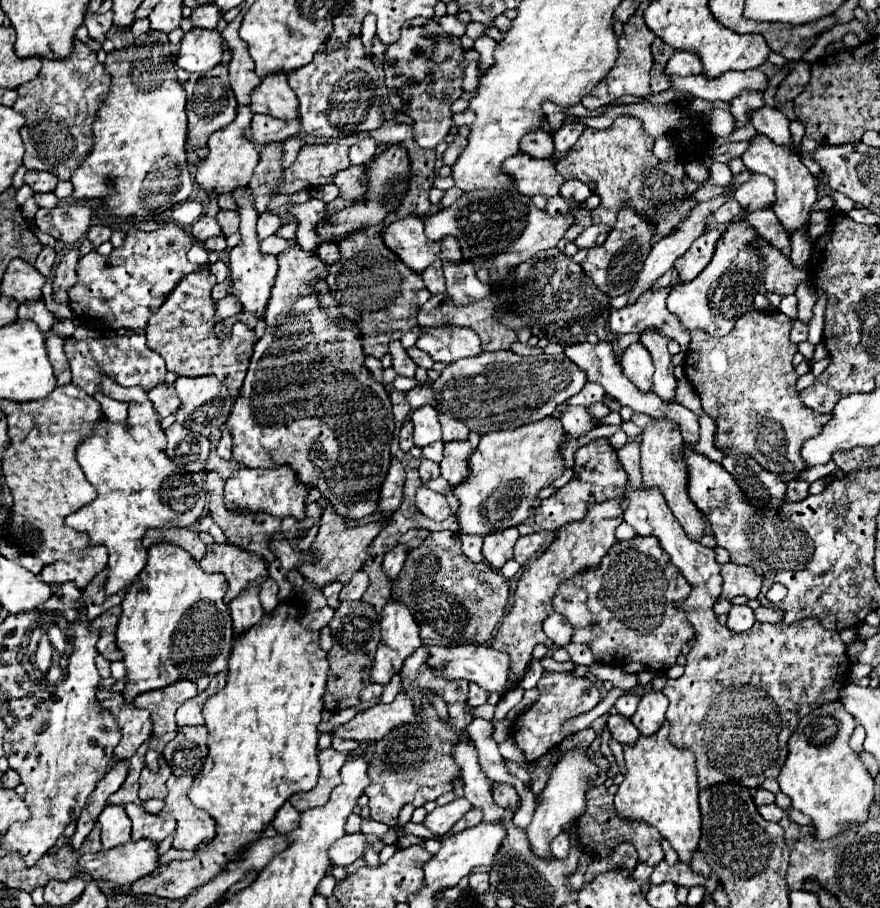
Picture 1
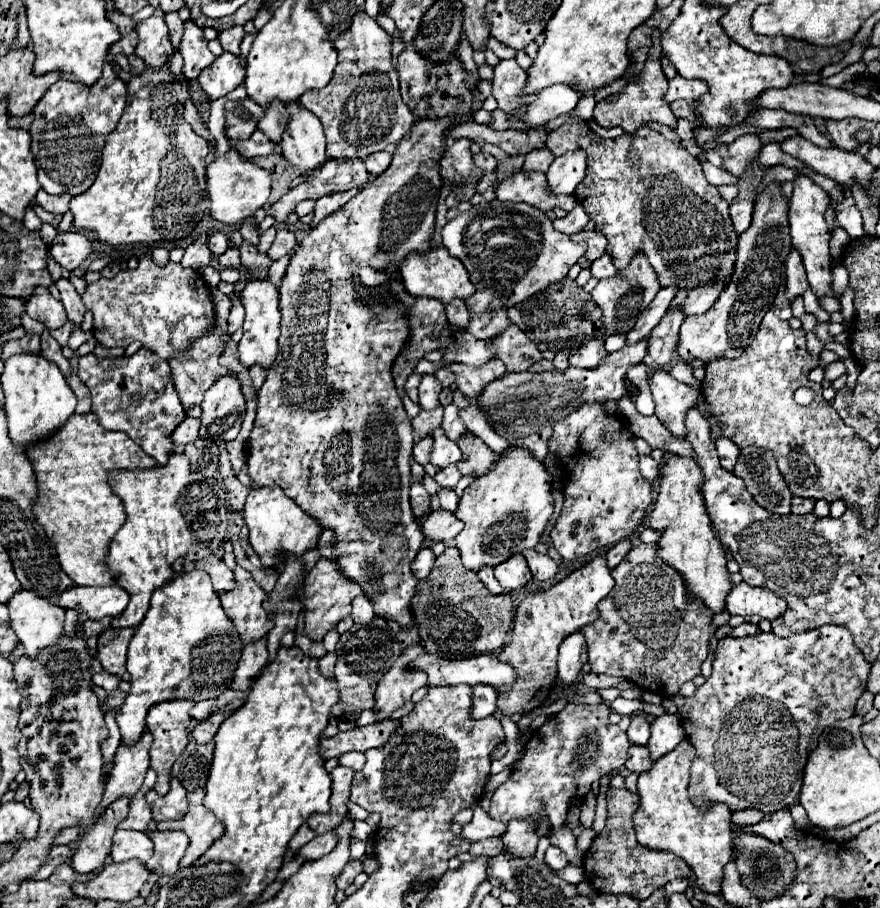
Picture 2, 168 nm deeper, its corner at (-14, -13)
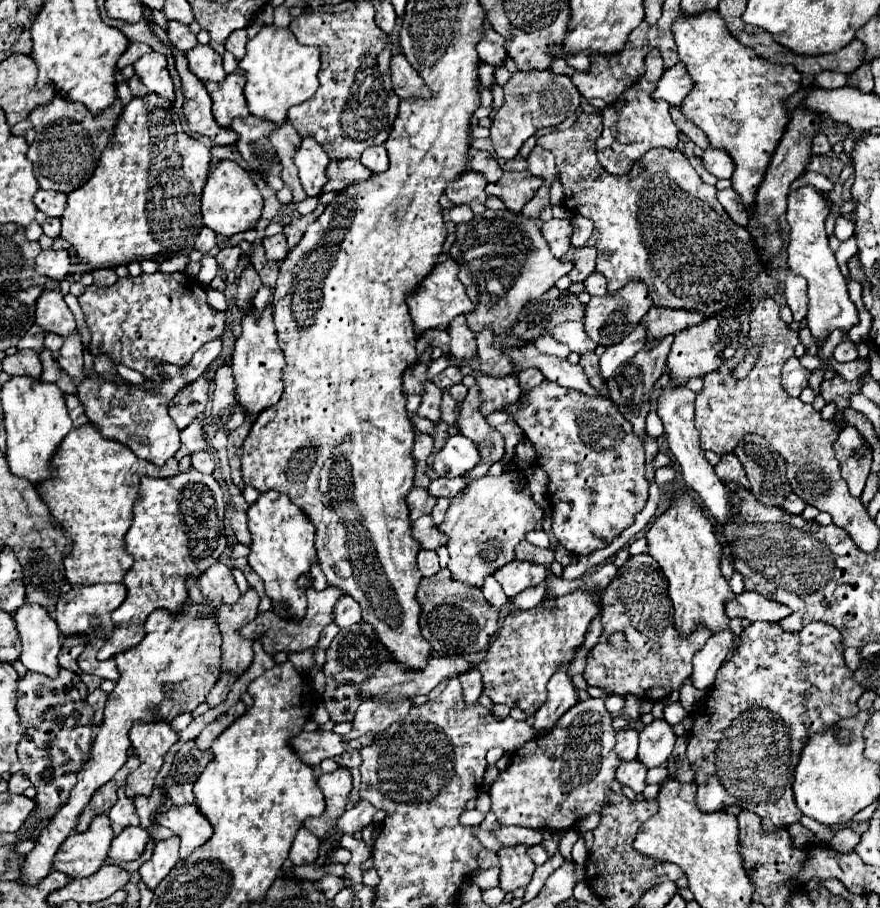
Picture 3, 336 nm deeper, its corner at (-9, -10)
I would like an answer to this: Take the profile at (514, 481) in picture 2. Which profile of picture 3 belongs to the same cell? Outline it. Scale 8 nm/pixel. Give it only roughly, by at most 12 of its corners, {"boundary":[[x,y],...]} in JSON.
{"boundary":[[509,473],[451,501],[447,569],[483,587],[543,511]]}

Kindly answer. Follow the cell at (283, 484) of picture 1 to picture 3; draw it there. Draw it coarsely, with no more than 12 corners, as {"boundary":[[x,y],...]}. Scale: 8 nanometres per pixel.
{"boundary":[[289,497],[249,507],[249,565],[279,617],[307,611],[315,527]]}

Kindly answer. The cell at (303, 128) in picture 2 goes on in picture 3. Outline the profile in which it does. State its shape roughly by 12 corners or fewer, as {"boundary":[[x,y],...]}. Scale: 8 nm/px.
{"boundary":[[305,137],[295,165],[307,197],[319,197],[329,157]]}

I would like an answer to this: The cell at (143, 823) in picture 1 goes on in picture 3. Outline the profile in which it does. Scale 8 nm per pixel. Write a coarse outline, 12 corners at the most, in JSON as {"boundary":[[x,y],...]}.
{"boundary":[[179,837],[155,843],[139,869],[153,891],[179,861]]}

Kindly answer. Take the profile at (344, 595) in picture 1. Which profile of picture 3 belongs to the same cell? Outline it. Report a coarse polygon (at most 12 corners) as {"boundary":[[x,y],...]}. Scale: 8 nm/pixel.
{"boundary":[[353,597],[335,603],[333,621],[341,629],[361,621],[361,609]]}

